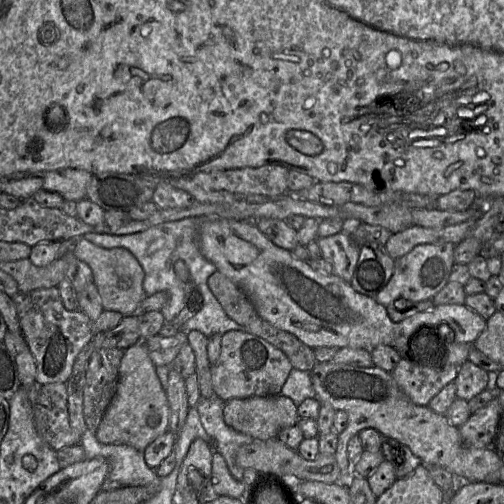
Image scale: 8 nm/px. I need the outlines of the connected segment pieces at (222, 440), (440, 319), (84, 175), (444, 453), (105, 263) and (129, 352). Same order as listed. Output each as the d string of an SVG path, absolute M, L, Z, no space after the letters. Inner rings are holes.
M218 395L211 398L200 396L197 410L204 430L215 442L215 450L225 459L231 475L234 479L243 481L244 469L236 464L236 454L241 446L253 443L254 438L237 432L225 423L224 405L225 401Z
M222 217L205 218L199 228L199 246L203 256L246 294L260 318L276 328L295 335L313 349L337 347L372 351L379 345L388 345L395 348L403 359L415 361L409 357L407 351L410 349L413 355L418 351L419 346L414 345L413 337L420 328L423 331L433 332L435 327L447 325L455 332L452 342L472 345L486 327L487 320L465 304L434 305L428 311L417 313L401 322L393 322L388 316L386 307L379 304L375 298L358 293L348 282L334 274L327 275L314 270L307 261L302 261L291 251L275 245L258 229L255 221Z
M75 168L47 171L42 188L59 193L64 200L78 202L86 198L92 175L89 171Z
M327 361L315 365L311 379L316 394L314 398L322 404L331 405L336 411L343 410L348 414L348 426L338 434L334 455L340 469L336 484L347 485L351 474L348 442L367 428L373 428L383 437L393 438L407 446L423 464L442 467L464 482L500 483L499 471L503 463L497 455L489 447L465 446L459 428L429 406L414 404L398 387L391 373L376 366L358 367Z
M81 237L76 240L73 254L90 266L103 310L116 311L123 316L141 312L141 303L147 297L143 289L144 270L129 250L123 247L103 248Z
M143 341L137 342L124 351L116 392L95 433L97 440L103 444L128 445L144 452L151 442L169 429L169 417L166 390L157 376L156 366Z

